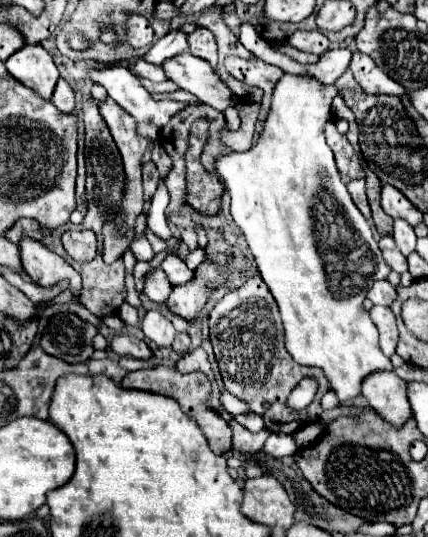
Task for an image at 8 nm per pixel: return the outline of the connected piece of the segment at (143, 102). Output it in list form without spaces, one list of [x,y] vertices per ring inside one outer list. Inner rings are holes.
[[[107,66],[101,70],[91,70],[89,80],[93,84],[103,86],[109,98],[115,100],[137,122],[153,122],[157,126],[165,126],[171,116],[191,106],[187,102],[175,100],[153,100],[151,94],[125,66]]]

